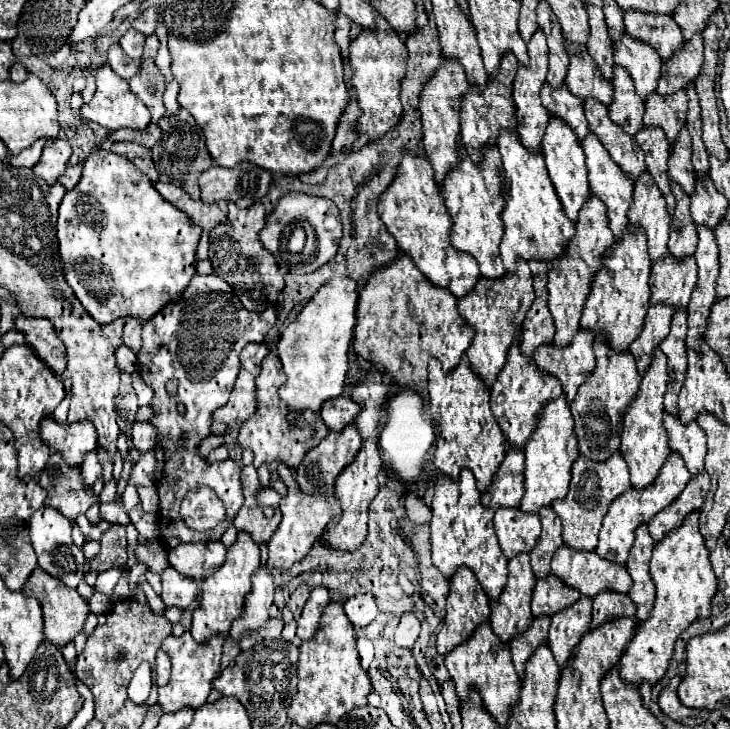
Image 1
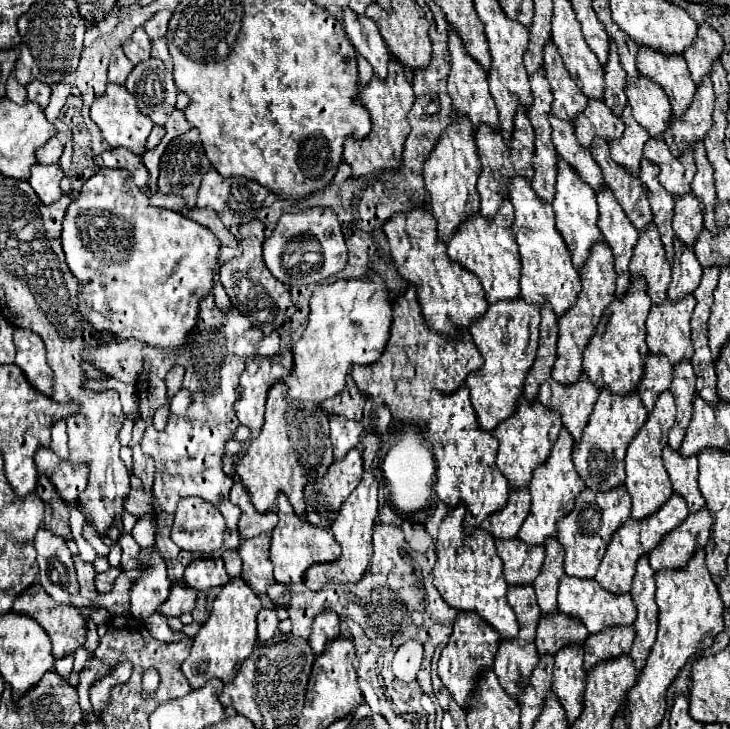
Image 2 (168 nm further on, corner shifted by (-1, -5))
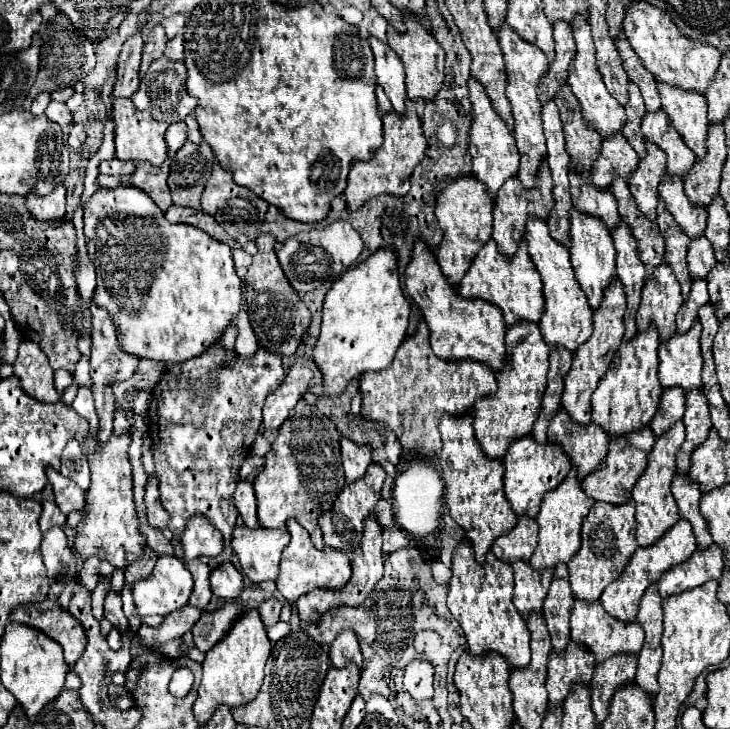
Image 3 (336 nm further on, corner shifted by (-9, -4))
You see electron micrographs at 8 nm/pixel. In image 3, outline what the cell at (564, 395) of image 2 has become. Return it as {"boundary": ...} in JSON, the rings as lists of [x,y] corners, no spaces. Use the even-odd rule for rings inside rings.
{"boundary":[[[563,409],[549,423],[547,439],[563,447],[565,455],[571,459],[571,463],[577,469],[579,481],[583,481],[587,475],[597,471],[609,451],[605,431],[595,427],[595,423],[589,423],[587,427],[573,423]]]}

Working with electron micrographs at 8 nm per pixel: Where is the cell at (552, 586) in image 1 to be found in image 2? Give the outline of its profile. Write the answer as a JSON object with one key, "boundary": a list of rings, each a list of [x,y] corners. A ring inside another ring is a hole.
{"boundary":[[[553,612],[553,614],[541,614],[539,624],[537,624],[537,636],[535,636],[535,646],[541,652],[557,652],[561,644],[573,644],[577,640],[579,644],[585,642],[587,636],[585,624],[581,620],[567,616],[563,612]]]}

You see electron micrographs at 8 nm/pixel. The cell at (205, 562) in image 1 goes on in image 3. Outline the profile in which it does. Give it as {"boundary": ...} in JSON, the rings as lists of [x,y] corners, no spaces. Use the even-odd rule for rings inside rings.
{"boundary":[[[223,563],[211,575],[211,589],[215,597],[235,599],[243,591],[243,575],[233,563]]]}

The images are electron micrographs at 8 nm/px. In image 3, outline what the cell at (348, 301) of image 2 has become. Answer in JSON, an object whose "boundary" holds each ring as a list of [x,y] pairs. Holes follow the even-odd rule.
{"boundary":[[[381,247],[357,267],[351,267],[333,283],[323,301],[321,335],[313,351],[315,363],[323,373],[323,385],[313,387],[311,393],[339,397],[351,379],[367,371],[377,373],[387,369],[405,339],[409,313],[411,307],[401,291],[393,247]]]}

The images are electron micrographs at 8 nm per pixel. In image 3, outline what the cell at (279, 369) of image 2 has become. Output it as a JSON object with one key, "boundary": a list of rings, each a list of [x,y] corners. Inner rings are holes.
{"boundary":[[[309,359],[305,365],[293,365],[285,381],[273,395],[265,399],[263,407],[263,425],[269,431],[277,431],[281,423],[287,419],[287,413],[297,405],[297,401],[309,391],[309,387],[319,385],[323,381],[321,371]]]}

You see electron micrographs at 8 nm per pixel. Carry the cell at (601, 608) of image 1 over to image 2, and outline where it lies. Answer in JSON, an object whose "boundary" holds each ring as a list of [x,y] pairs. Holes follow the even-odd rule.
{"boundary":[[[607,626],[597,634],[589,634],[585,640],[585,668],[595,664],[597,660],[605,660],[605,656],[619,656],[621,652],[629,652],[633,644],[635,630],[633,626]]]}

